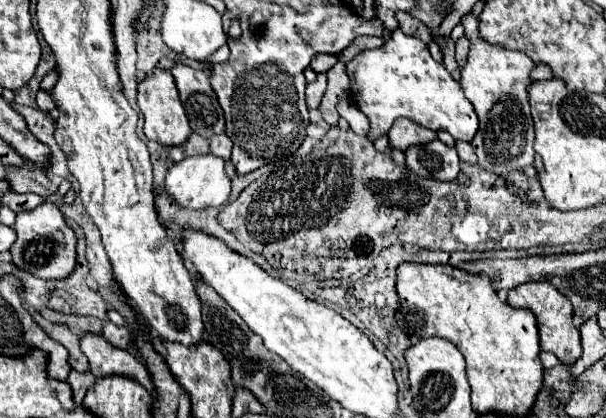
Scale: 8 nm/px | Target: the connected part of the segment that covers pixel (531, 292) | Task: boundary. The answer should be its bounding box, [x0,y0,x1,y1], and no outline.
[508,283,582,365]

